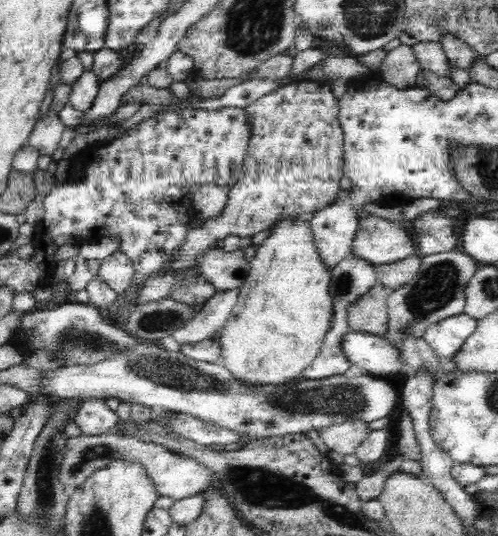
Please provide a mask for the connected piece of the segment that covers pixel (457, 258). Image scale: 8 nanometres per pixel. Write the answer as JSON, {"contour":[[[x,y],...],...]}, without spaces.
{"contour":[[[456,249],[454,251],[444,251],[442,253],[421,256],[421,268],[419,272],[408,283],[390,292],[387,299],[387,314],[389,315],[389,327],[382,338],[393,344],[401,351],[402,340],[406,336],[422,338],[426,329],[438,320],[458,315],[465,309],[465,289],[466,283],[476,273],[479,263],[466,252]]]}

